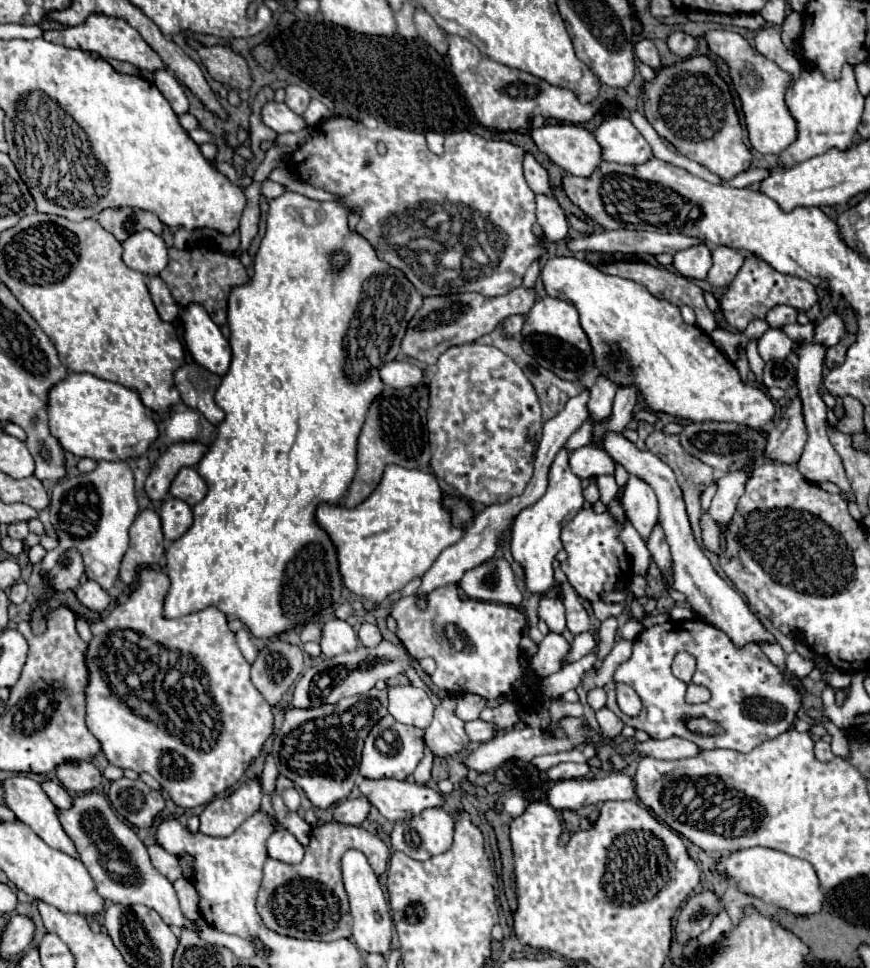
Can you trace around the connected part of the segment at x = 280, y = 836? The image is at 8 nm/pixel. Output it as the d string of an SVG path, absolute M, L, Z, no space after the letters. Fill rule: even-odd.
M279 829L267 839L267 851L269 851L269 857L277 861L301 863L305 849L287 829Z

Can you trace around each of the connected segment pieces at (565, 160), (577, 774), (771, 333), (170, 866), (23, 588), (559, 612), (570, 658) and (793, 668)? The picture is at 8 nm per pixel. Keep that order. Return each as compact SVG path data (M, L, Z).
M549 123L531 129L531 137L539 151L571 175L591 175L597 163L601 163L601 147L597 147L593 133L585 127Z
M559 763L557 767L551 767L547 771L551 781L563 781L563 779L583 779L589 775L587 763Z
M769 329L759 341L759 355L763 361L787 359L793 353L793 341L781 329Z
M149 845L147 851L149 851L149 857L151 857L153 867L155 867L161 875L165 875L171 883L177 881L179 877L183 877L179 859L177 859L175 855L169 855L165 849L161 849L161 847L153 847L153 845Z
M19 581L19 583L15 583L13 587L11 587L11 591L9 591L9 599L13 601L13 603L23 603L25 601L25 597L27 597L27 585L23 583L23 581Z
M541 597L539 619L543 619L551 631L561 633L565 629L565 605L557 597Z
M587 631L587 633L581 633L581 635L577 635L575 641L571 643L569 653L565 655L565 663L575 663L575 661L579 661L581 657L589 655L591 651L595 651L595 639L593 639L593 635L591 635L589 631Z
M789 653L787 655L787 669L793 673L793 675L797 675L799 679L803 679L803 677L807 677L809 673L811 673L811 669L815 667L815 663L811 663L811 661L807 661L807 659L803 659L799 653Z

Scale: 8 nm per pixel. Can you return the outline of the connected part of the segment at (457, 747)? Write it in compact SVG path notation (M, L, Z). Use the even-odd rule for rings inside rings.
M445 695L443 701L435 707L435 717L425 729L425 743L429 745L435 757L451 757L467 749L471 739L465 733L465 721L455 713L457 697Z

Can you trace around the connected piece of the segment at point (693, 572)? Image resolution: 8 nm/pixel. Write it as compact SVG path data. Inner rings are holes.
M605 431L599 437L599 441L603 443L603 449L613 457L615 463L623 465L631 475L645 479L655 489L655 495L659 499L659 521L663 525L665 539L667 539L667 543L671 547L671 555L673 555L673 575L675 575L673 589L683 593L687 597L689 605L693 607L693 611L697 611L701 617L705 617L707 623L725 631L733 639L733 643L745 645L745 643L775 641L773 635L769 635L765 631L765 627L761 625L761 621L751 613L751 609L741 599L741 595L735 589L731 589L731 585L727 585L727 581L715 573L709 559L703 555L701 547L697 545L693 531L691 531L691 525L689 525L689 519L687 519L687 513L685 513L683 495L681 495L681 489L675 481L671 467L667 463L663 463L651 451L639 449L633 441L629 441L619 431Z

